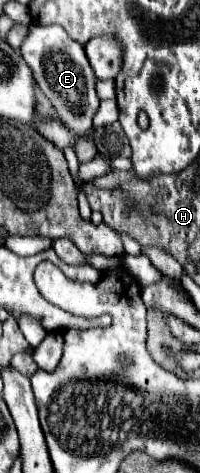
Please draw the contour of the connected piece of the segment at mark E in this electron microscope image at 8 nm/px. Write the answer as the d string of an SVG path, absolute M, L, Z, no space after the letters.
M30 25L28 37L20 49L24 61L32 67L34 81L50 99L56 109L60 121L76 135L86 135L92 129L92 119L100 107L100 99L96 93L96 75L86 59L84 47L76 43L60 25Z

